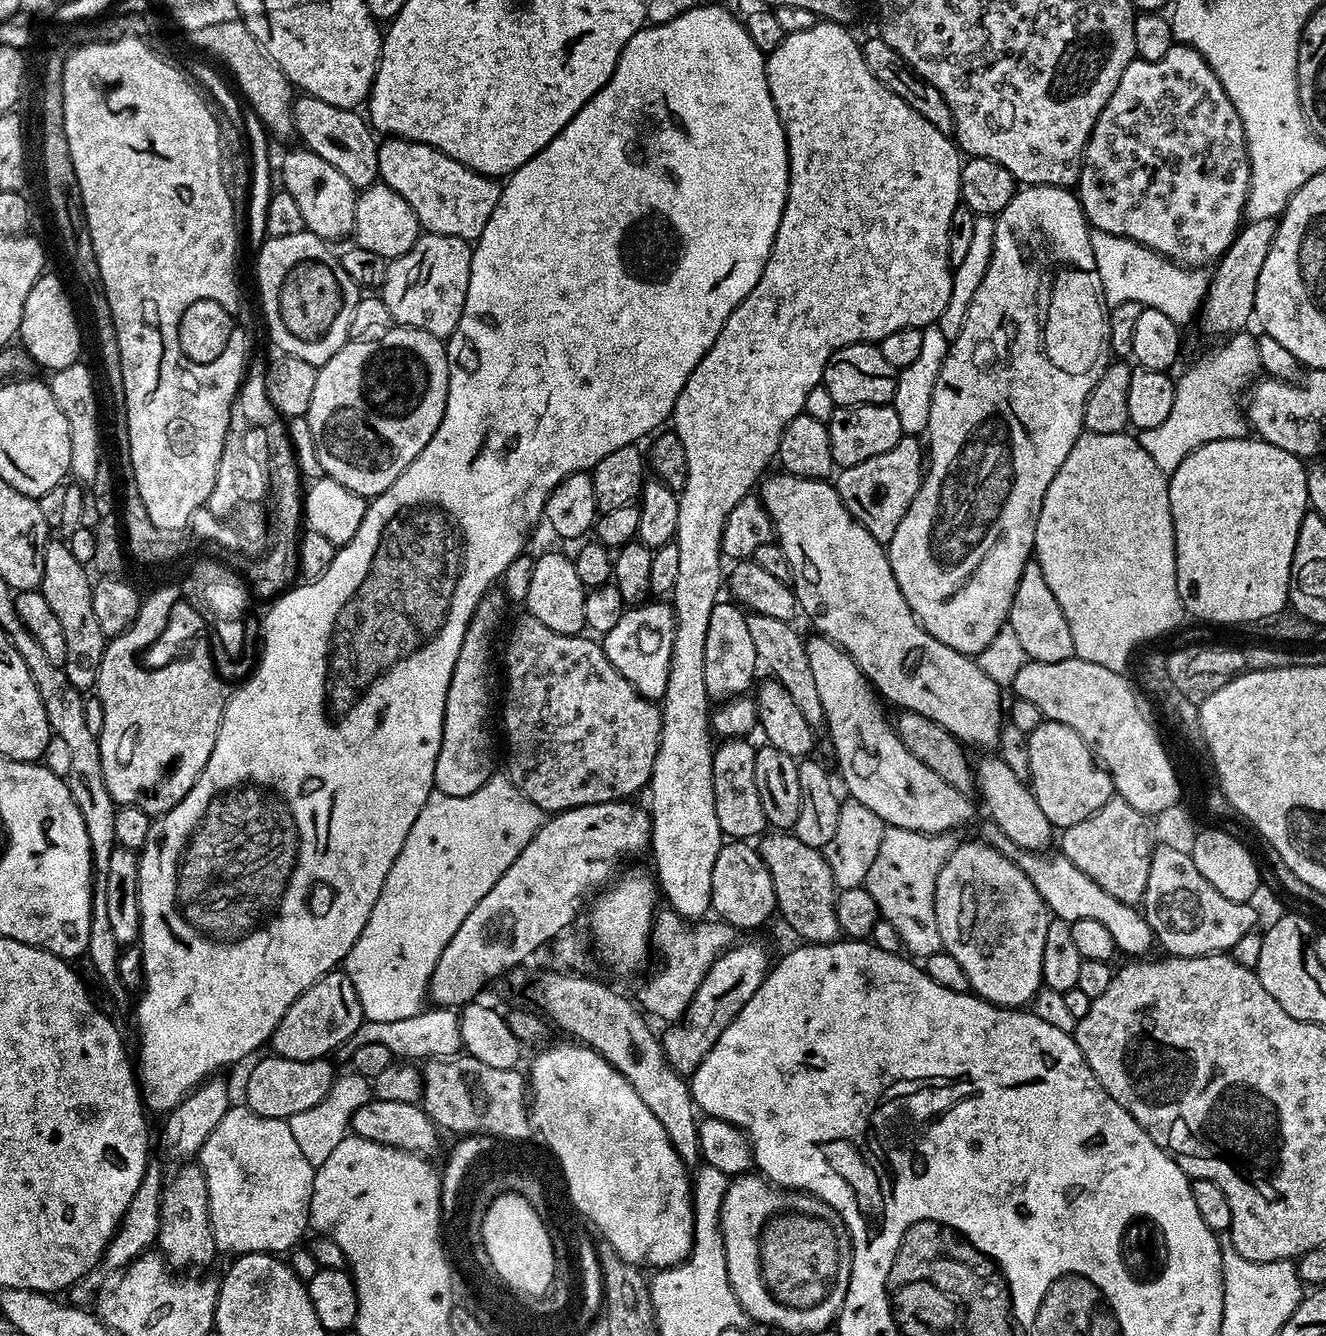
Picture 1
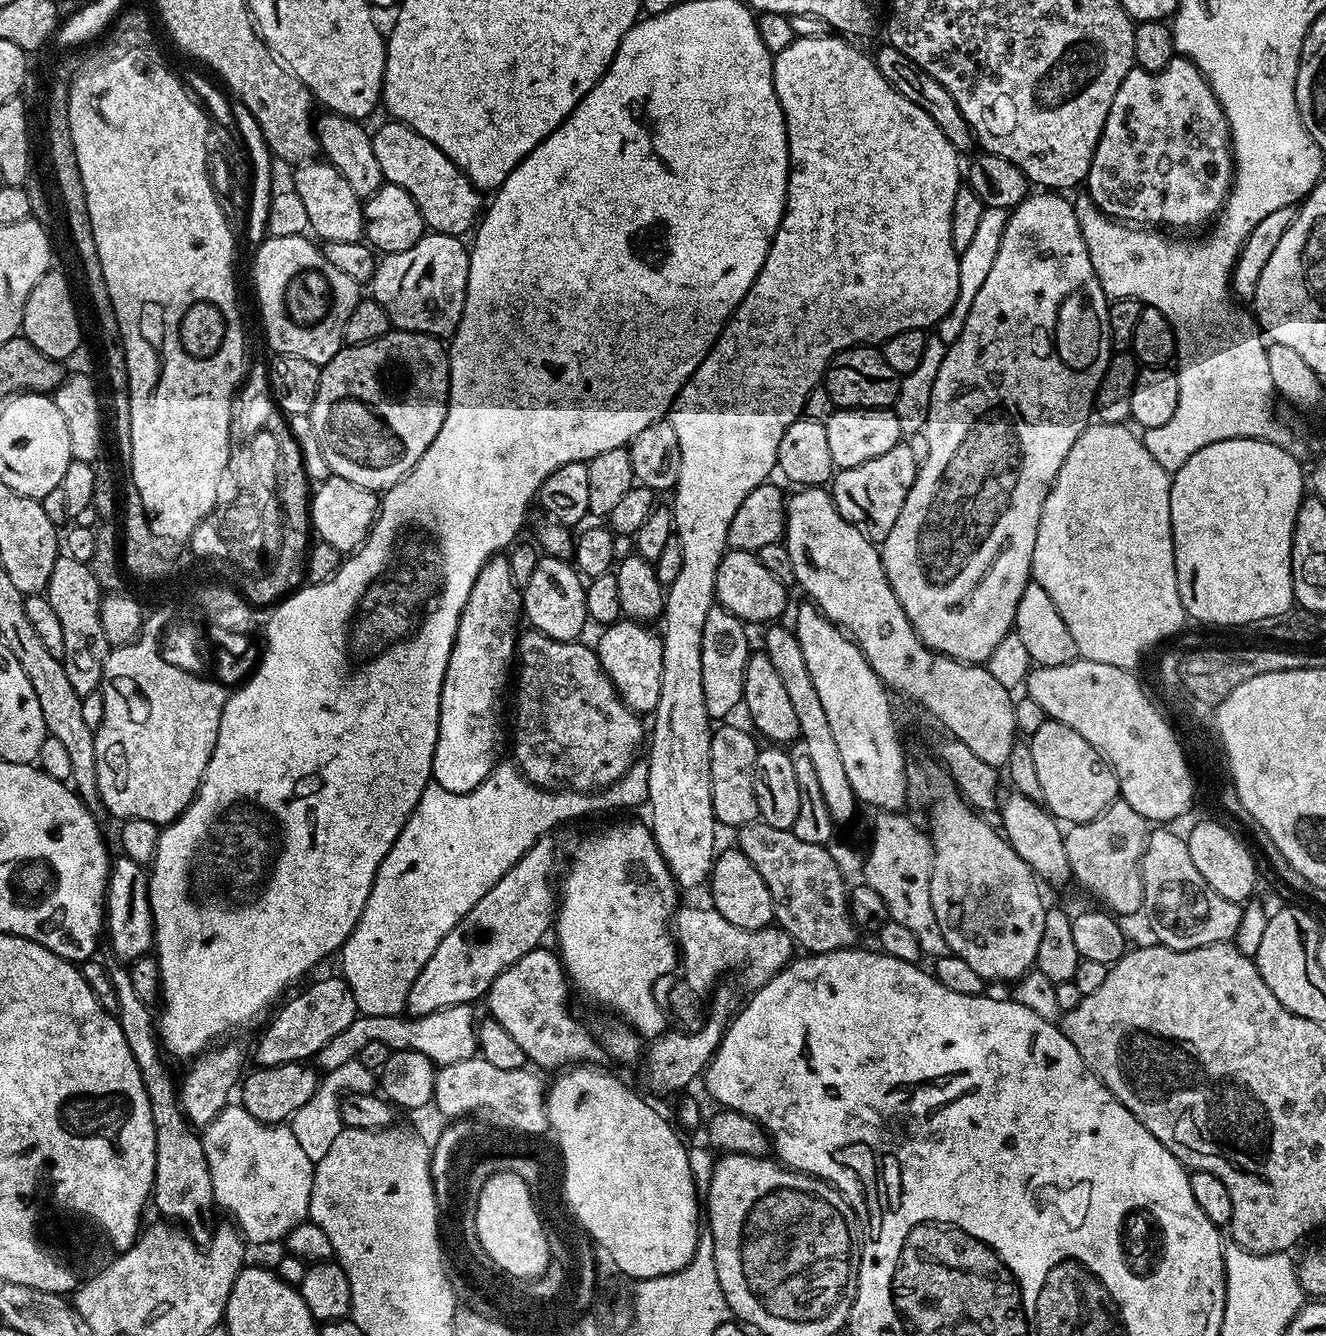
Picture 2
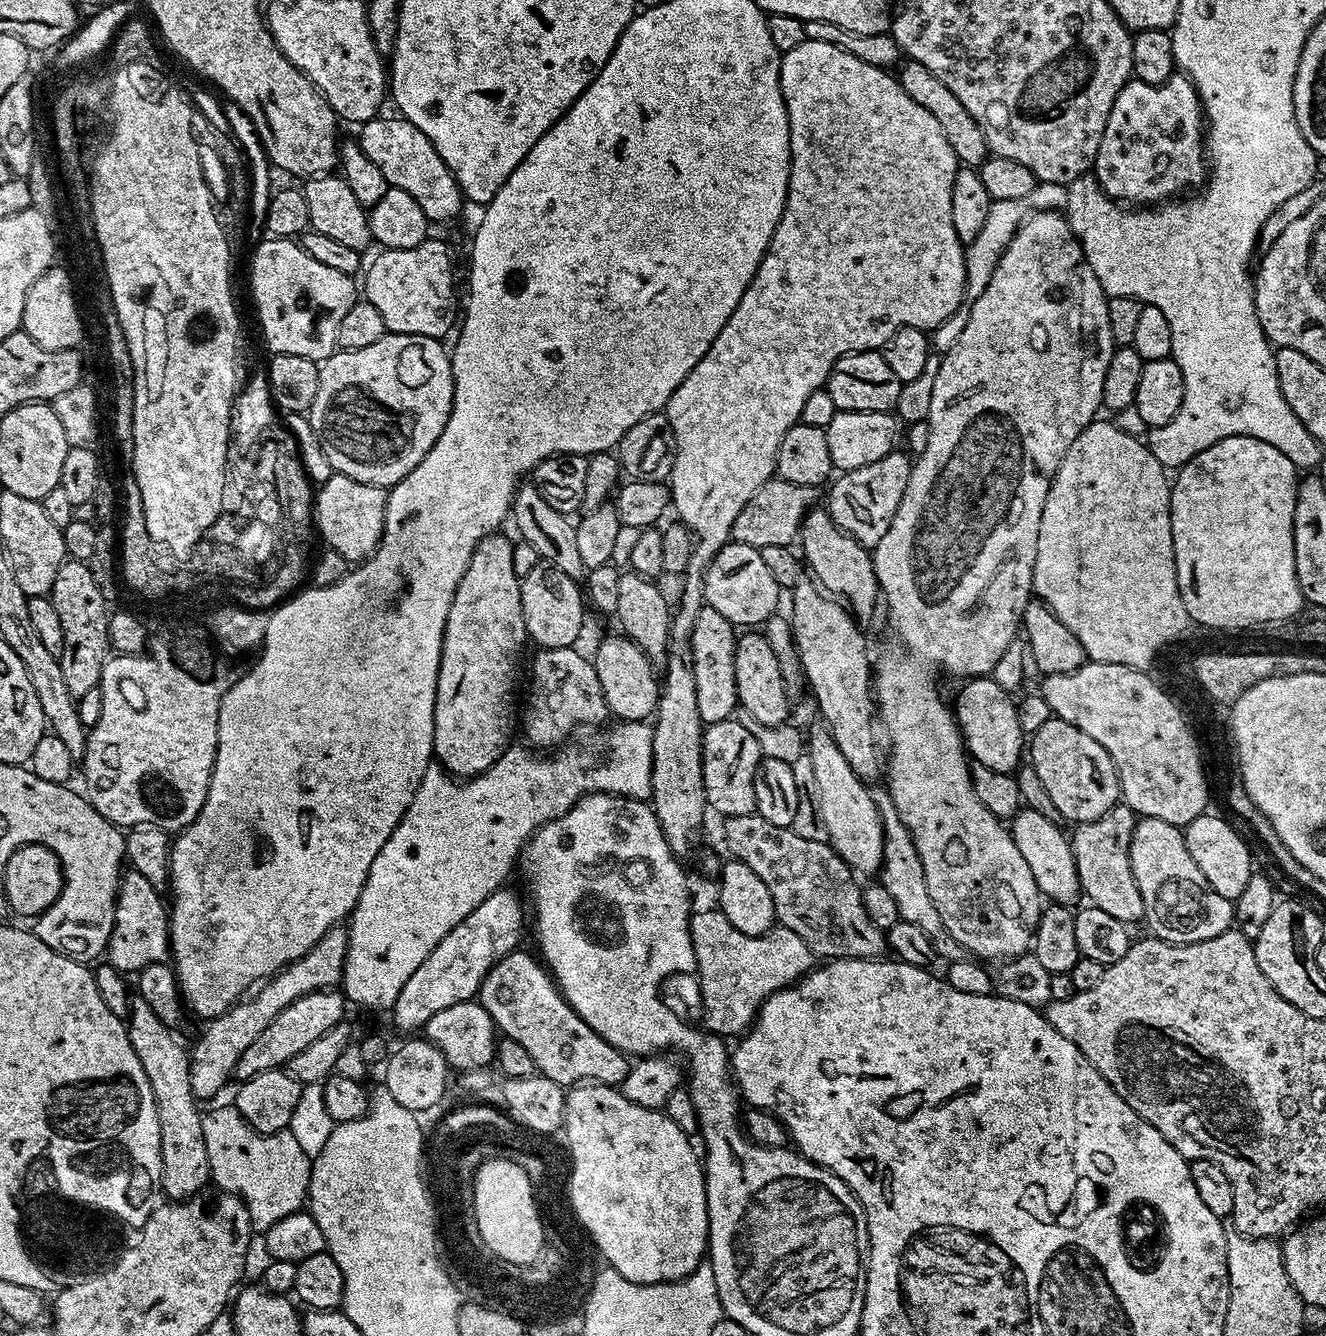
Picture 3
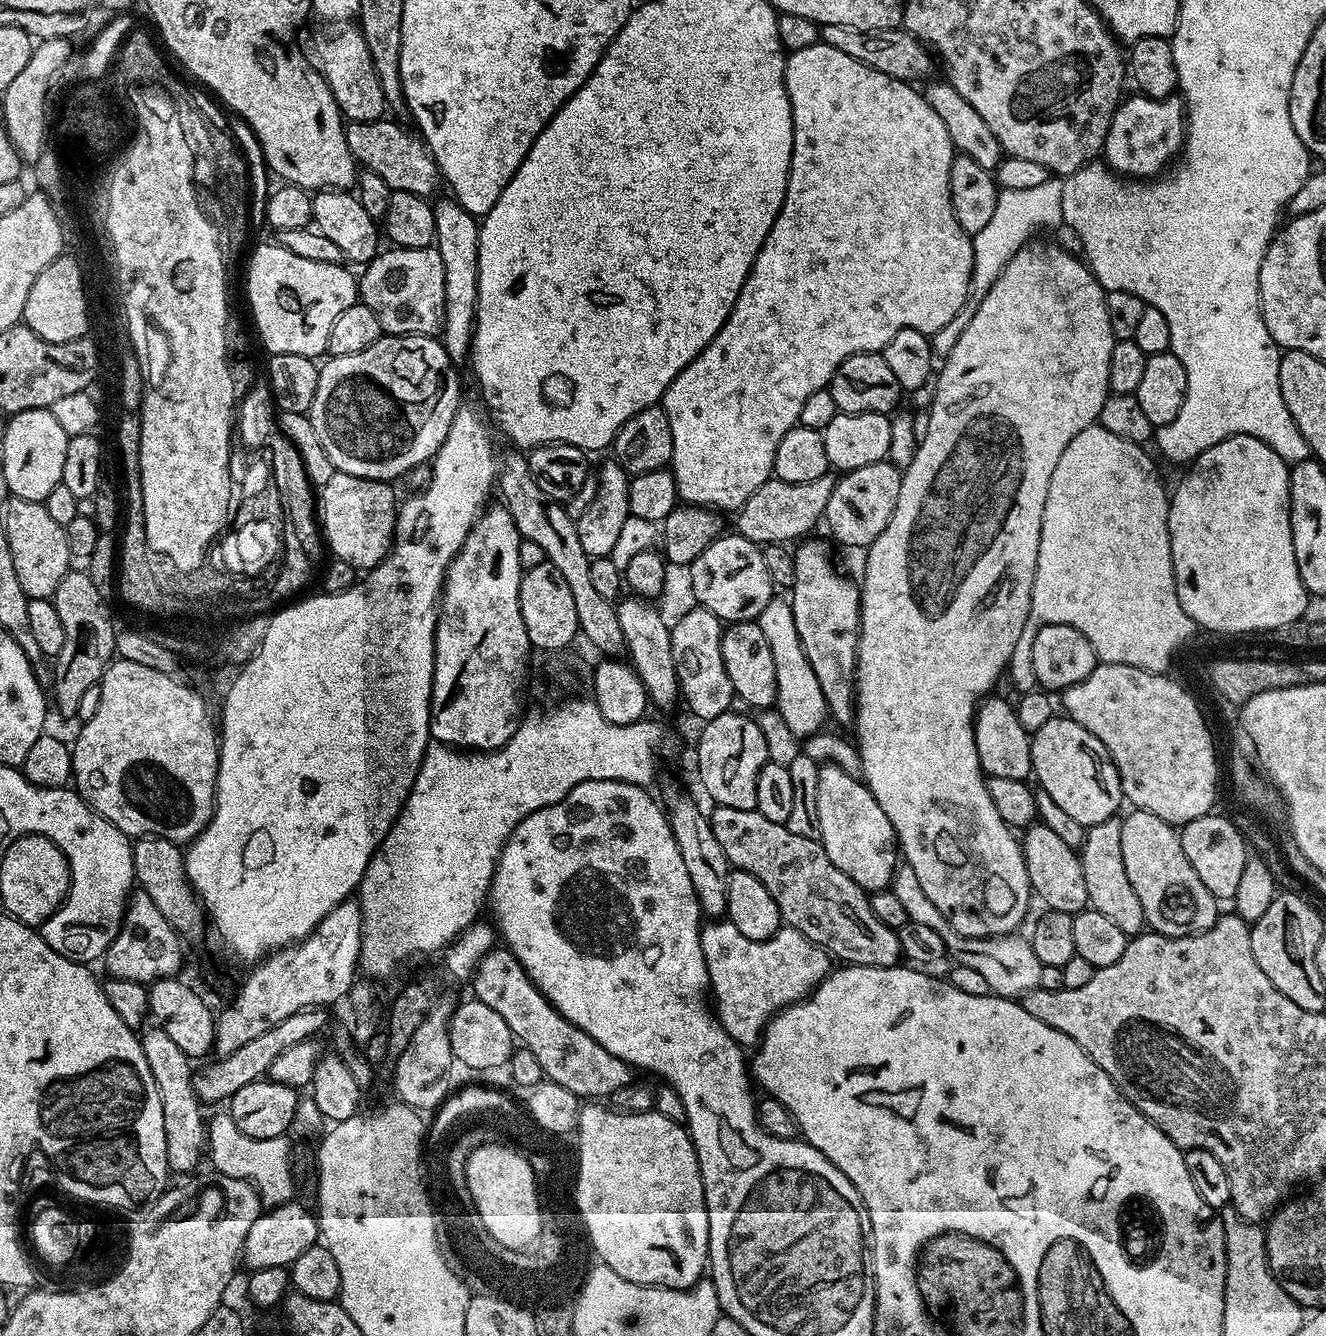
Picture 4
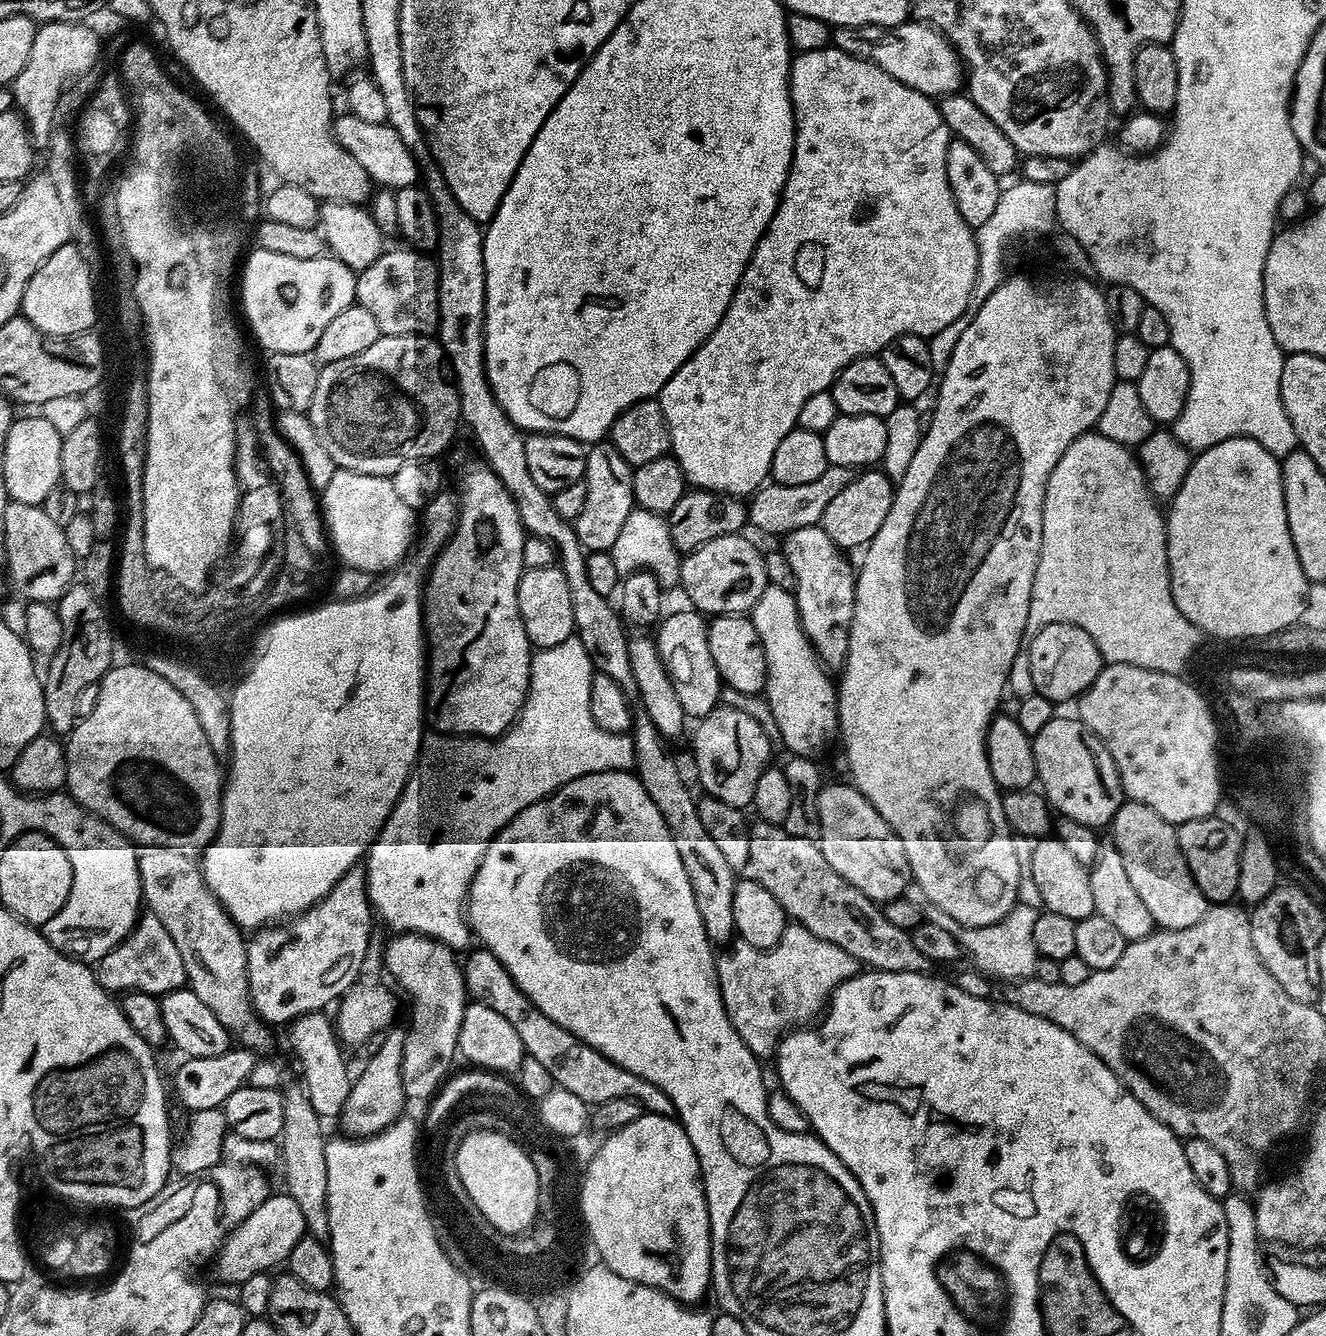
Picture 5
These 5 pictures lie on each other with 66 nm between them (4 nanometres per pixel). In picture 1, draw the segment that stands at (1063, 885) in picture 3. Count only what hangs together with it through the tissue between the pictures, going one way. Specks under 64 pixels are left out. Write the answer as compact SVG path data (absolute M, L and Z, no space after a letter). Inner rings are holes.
M992 754L989 760L975 765L974 771L978 781L978 793L984 799L984 808L992 815L991 823L1010 838L1010 842L1017 844L1019 848L1025 848L1027 852L1042 852L1049 847L1054 829L1050 818L1042 814L1042 806L1034 798L1031 787L1025 781L1020 780L1006 766L1006 762L1000 760L999 755Z

